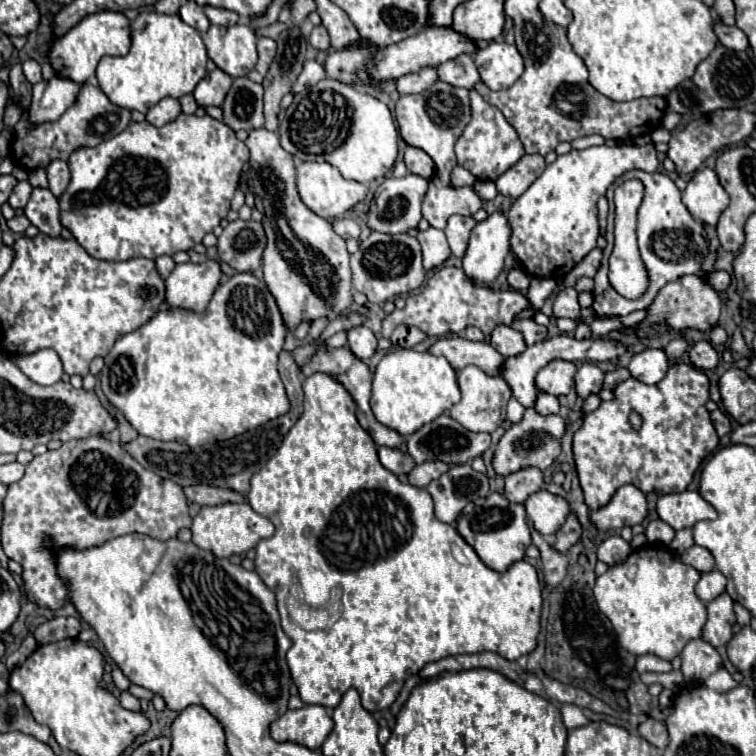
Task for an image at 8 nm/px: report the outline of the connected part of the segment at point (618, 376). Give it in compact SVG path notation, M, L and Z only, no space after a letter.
M616 369L616 371L610 371L610 373L605 374L603 388L614 390L616 385L623 382L624 379L628 379L630 373L628 369Z

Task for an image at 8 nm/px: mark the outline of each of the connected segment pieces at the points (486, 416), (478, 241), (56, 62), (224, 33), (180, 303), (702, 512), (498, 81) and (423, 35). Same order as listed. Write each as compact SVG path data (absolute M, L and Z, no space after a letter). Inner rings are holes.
M470 365L458 371L458 387L462 391L462 399L450 409L450 417L474 433L496 431L506 419L506 405L508 405L508 399L512 397L508 383L502 377L490 377L482 373L478 367Z
M502 211L490 213L484 221L476 223L470 233L470 243L462 259L464 273L476 283L492 283L510 255L512 229Z
M100 11L84 17L78 25L74 25L64 37L52 43L50 65L54 67L58 77L68 77L72 81L84 83L94 79L94 71L98 61L104 55L126 55L132 39L130 39L130 19L120 11Z
M244 23L234 27L210 25L202 39L208 49L208 57L232 79L246 77L258 61L256 33Z
M206 259L204 263L176 265L166 279L166 301L172 307L204 311L220 285L222 269L218 259Z
M698 491L662 495L656 503L656 513L664 523L668 523L676 531L692 527L702 519L716 517L716 509L708 501L704 501Z
M492 41L480 47L476 51L474 63L480 71L482 81L494 91L512 87L524 73L524 63L516 45L508 45L506 41Z
M424 29L420 31L418 35L414 37L408 37L400 43L394 43L394 45L388 45L384 49L378 49L372 57L372 61L368 63L368 77L372 81L390 81L390 79L400 79L402 75L408 75L408 73L416 73L418 69L422 67L428 67L428 65L440 65L444 61L450 61L462 53L472 53L476 51L476 43L472 41L466 41L466 37L462 37L460 33L454 33L454 29Z

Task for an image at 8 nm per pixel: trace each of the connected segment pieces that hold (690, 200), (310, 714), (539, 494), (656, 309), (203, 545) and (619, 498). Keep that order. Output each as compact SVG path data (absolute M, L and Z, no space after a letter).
M710 167L698 169L698 171L694 173L694 177L688 181L688 187L682 191L682 203L684 203L686 209L694 215L694 219L700 221L700 223L704 223L704 225L716 225L716 221L718 221L720 213L726 209L728 201L730 201L728 193L726 193L724 187L720 185L716 171L710 169Z
M304 705L302 709L296 711L288 709L280 719L274 721L274 725L270 725L270 733L272 739L278 743L292 741L312 751L318 751L324 739L330 735L332 727L334 721L330 721L326 707Z
M544 489L532 493L526 503L526 517L532 521L538 533L552 535L562 527L562 521L566 521L570 507L568 501L560 495L552 495Z
M680 277L678 281L666 285L660 289L654 305L648 309L648 317L644 319L644 329L638 331L640 335L652 335L658 333L660 327L658 321L666 319L666 325L672 325L674 329L700 329L706 331L716 325L720 317L720 297L718 293L704 283L704 277Z
M224 503L216 507L202 507L200 513L194 517L190 531L192 531L194 545L222 559L222 557L232 557L232 555L244 555L248 549L256 547L260 539L272 537L274 525L266 517L258 515L248 503L240 503L240 505Z
M634 485L620 487L608 505L590 513L590 521L600 531L620 531L622 527L634 527L644 521L648 503L644 493Z

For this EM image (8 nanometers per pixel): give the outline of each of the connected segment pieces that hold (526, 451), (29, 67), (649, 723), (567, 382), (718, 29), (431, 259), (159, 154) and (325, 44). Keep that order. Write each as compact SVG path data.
M526 409L524 417L518 423L514 423L496 445L492 467L502 477L512 475L526 467L538 467L540 471L546 471L560 455L562 435L564 435L564 419L560 415L540 415L534 409Z
M28 59L28 61L24 61L22 69L24 69L24 75L26 75L26 79L28 79L32 85L34 85L34 83L38 83L38 81L42 79L40 65L38 65L34 59Z
M648 717L642 725L638 725L638 733L658 749L666 749L666 745L670 743L666 723L664 721L656 721L652 717Z
M552 359L536 375L536 387L552 395L568 395L572 389L576 365L564 359Z
M716 23L714 25L714 33L718 37L718 41L734 51L744 51L748 47L748 39L746 35L738 29L738 27L728 27L724 23Z
M434 227L422 231L422 255L424 255L424 269L440 267L450 257L450 247L446 243L444 231Z
M180 113L174 121L166 123L164 127L154 127L150 125L148 121L142 121L142 123L130 123L126 131L122 131L120 135L108 139L108 141L102 141L100 145L96 147L90 147L90 149L78 149L78 153L72 153L70 159L68 159L68 165L70 165L70 173L72 173L72 179L70 179L70 185L68 189L62 193L60 197L60 217L62 217L62 225L68 227L72 231L72 235L76 237L76 241L96 259L104 259L104 261L128 261L132 257L146 257L146 259L158 259L162 255L174 255L178 251L188 251L192 249L196 243L200 243L204 239L206 233L210 233L212 229L216 229L220 225L220 221L226 217L228 209L230 209L230 201L238 189L238 181L240 181L240 173L242 173L242 167L244 163L248 161L250 157L250 151L246 147L244 141L240 141L236 137L236 133L224 125L222 121L216 121L212 119L210 115L204 115L204 117L198 117L198 115L186 115L186 113Z
M322 25L312 29L308 41L316 51L328 51L330 49L330 37L328 37L328 33L326 33L326 29Z

